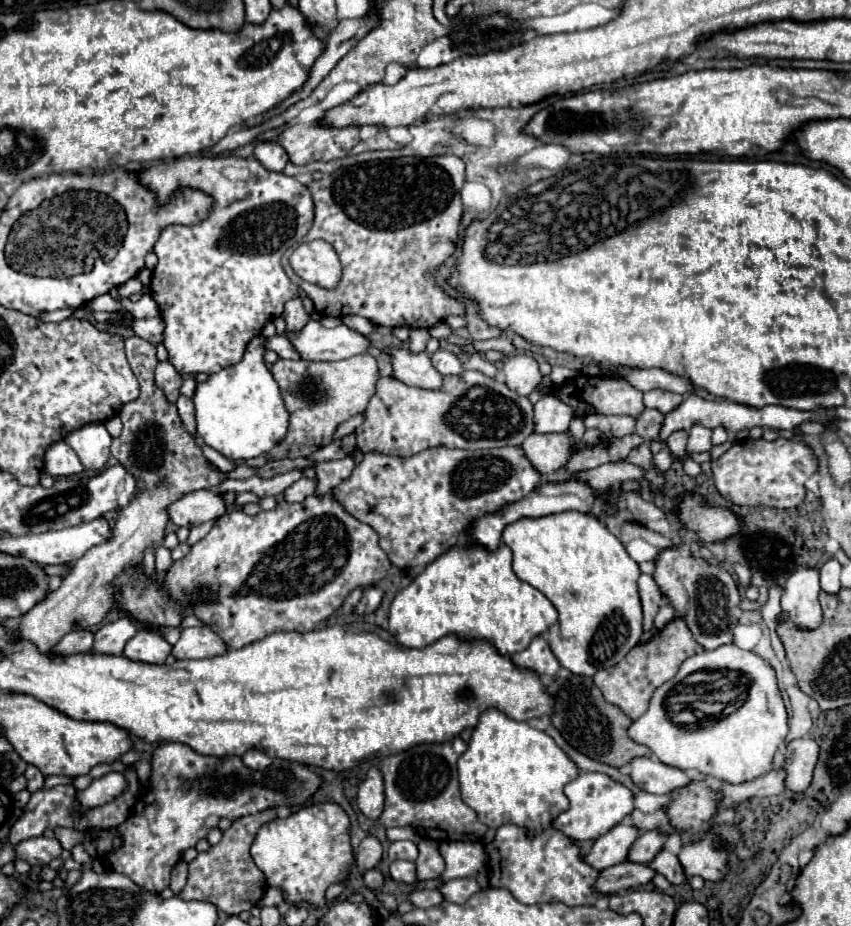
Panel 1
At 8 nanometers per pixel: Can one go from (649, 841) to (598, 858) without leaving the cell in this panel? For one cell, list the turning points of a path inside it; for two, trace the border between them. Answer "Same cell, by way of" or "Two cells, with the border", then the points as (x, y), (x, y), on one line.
Two cells, with the border (626, 861), (628, 850), (631, 849), (632, 844), (641, 836), (641, 833)

